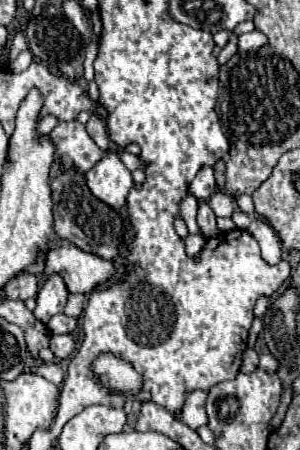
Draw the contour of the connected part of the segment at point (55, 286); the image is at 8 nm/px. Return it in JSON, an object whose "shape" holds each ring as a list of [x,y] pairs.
{"shape":[[[51,274],[39,294],[37,294],[37,308],[35,308],[35,316],[41,320],[41,322],[49,322],[51,316],[63,312],[65,304],[67,304],[67,296],[69,296],[69,290],[65,288],[65,282],[59,274]]]}

